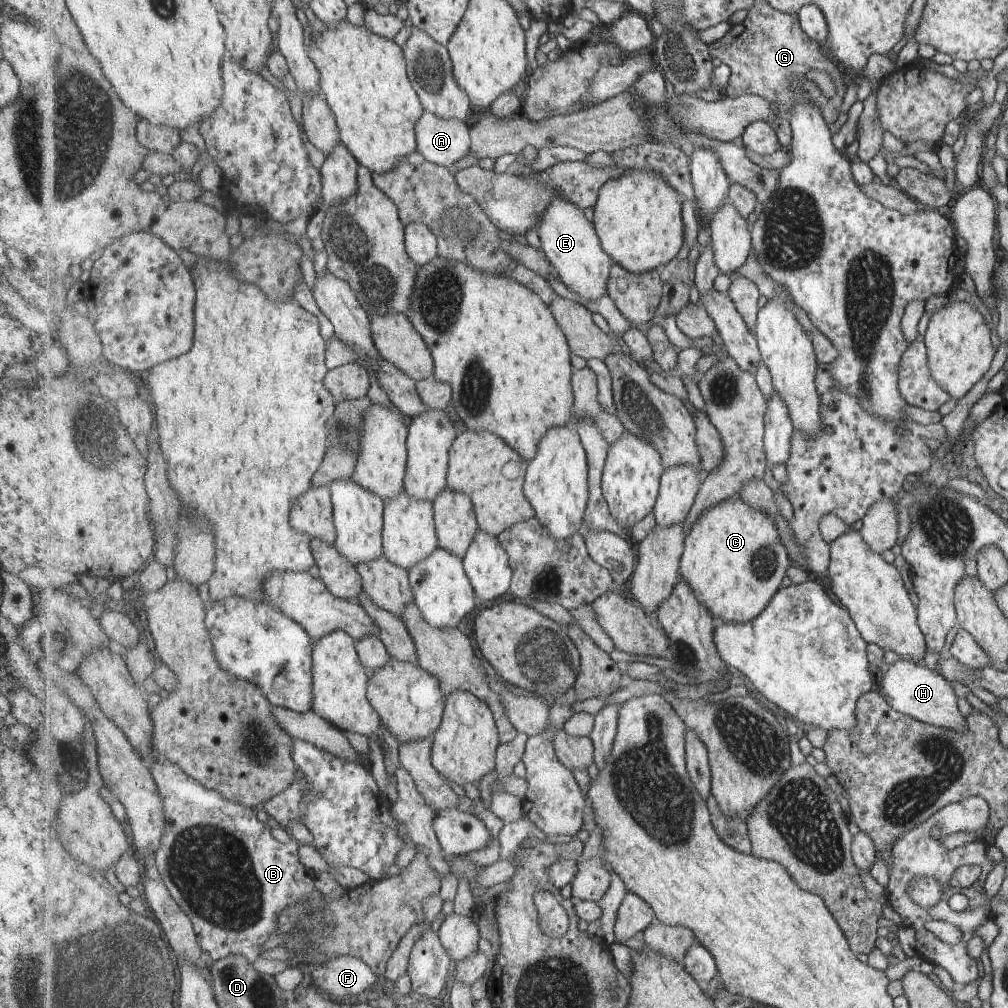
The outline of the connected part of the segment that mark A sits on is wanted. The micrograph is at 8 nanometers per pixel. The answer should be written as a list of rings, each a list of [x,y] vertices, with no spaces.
[[[425,111],[415,131],[418,152],[433,164],[451,171],[455,162],[470,154],[470,128],[463,120],[445,120]]]

